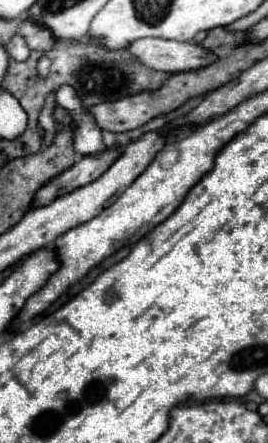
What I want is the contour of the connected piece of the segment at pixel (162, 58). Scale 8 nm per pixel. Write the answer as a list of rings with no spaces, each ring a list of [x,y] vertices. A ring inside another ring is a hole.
[[[143,39],[131,45],[129,51],[139,61],[143,61],[143,65],[167,73],[197,71],[217,61],[217,55],[209,49],[203,49],[201,45],[169,39]]]

